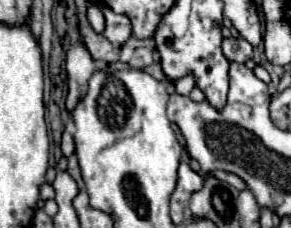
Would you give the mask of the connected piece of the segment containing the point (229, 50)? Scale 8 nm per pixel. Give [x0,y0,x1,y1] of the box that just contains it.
[223,39,253,63]

